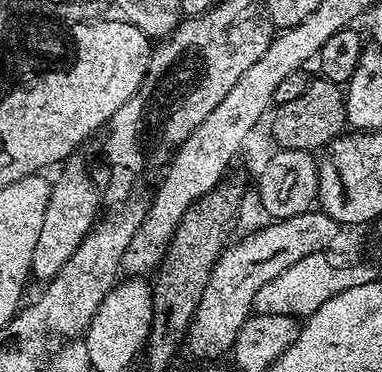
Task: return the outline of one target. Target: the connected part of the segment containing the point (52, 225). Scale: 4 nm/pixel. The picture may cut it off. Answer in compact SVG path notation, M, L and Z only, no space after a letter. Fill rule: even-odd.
M69 163L64 173L52 184L50 202L46 202L46 218L42 218L42 231L38 234L38 242L32 251L31 275L41 282L53 280L70 262L70 254L78 250L78 246L87 238L97 223L96 210L100 206L100 192L92 181L92 176L80 164Z

